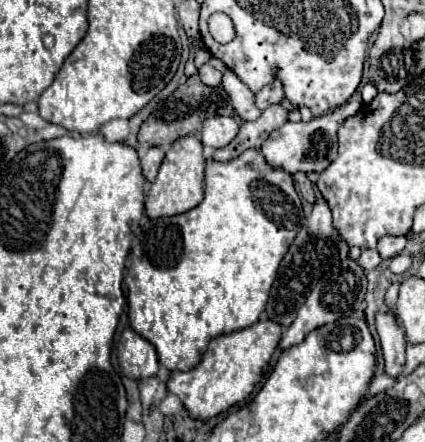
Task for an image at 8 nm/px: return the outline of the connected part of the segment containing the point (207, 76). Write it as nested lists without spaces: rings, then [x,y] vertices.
[[[205,63],[205,65],[199,69],[199,77],[201,77],[201,81],[203,81],[205,85],[209,85],[209,87],[217,87],[217,85],[221,83],[223,73],[217,71],[217,69],[213,69],[209,63]]]

